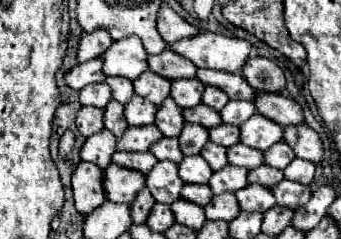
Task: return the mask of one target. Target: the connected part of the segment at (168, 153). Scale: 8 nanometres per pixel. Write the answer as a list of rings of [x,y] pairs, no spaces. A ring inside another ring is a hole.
[[[162,138],[160,142],[156,142],[156,146],[152,146],[150,150],[158,160],[172,160],[172,162],[180,162],[184,158],[178,138]]]

